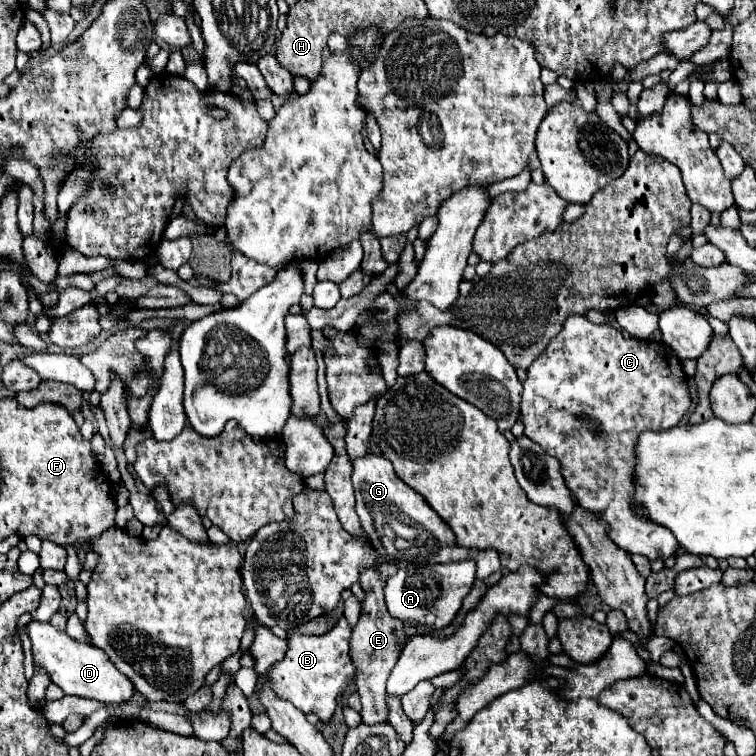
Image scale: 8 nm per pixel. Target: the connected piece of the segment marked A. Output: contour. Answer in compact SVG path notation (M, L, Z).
M450 562L434 566L406 566L400 568L384 588L388 612L402 620L414 622L420 630L442 630L458 614L464 596L470 592L476 578L476 562Z

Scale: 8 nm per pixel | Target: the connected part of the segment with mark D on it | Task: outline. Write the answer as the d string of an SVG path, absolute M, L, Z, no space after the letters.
M30 622L28 634L34 648L34 664L44 668L50 676L50 680L62 688L64 694L98 700L98 702L110 702L110 704L122 704L134 696L134 684L92 644L80 644L72 640L66 632L58 632L50 624L42 622Z

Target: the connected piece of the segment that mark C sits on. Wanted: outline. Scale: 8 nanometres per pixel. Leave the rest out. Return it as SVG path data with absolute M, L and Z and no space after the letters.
M572 314L566 318L560 334L550 340L546 350L526 370L520 418L524 422L524 434L560 462L564 482L572 490L578 506L606 520L608 534L616 546L630 554L648 556L650 560L664 560L680 546L666 526L658 526L656 522L650 522L650 518L638 518L632 508L634 450L638 436L644 430L662 432L674 428L688 412L690 404L688 376L682 370L678 356L664 342L624 338L622 332L610 324L592 324L588 318Z

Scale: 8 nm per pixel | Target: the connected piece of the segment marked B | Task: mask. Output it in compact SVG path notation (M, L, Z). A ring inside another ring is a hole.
M340 618L332 630L320 636L292 634L288 638L286 656L268 674L272 690L280 698L292 702L304 714L312 712L324 720L332 718L338 704L338 696L354 680L354 662L348 654L350 634L352 628L346 618Z

